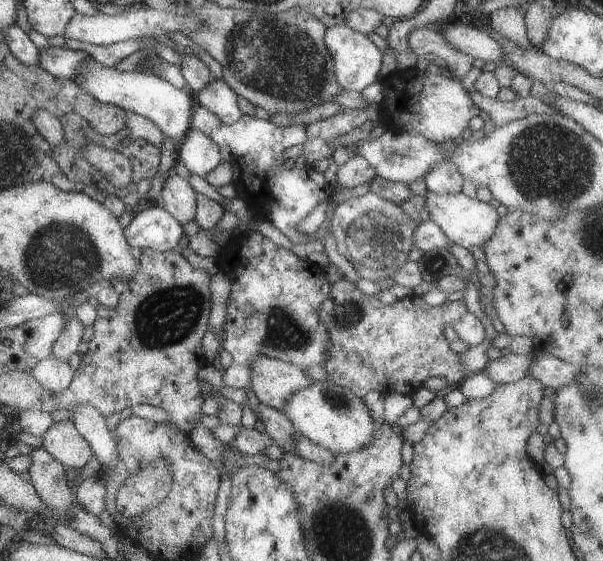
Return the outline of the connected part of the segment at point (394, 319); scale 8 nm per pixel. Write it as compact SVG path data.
M344 278L328 287L329 294L319 313L320 322L328 329L328 359L321 365L326 372L325 382L346 387L358 397L363 397L368 391L376 391L382 396L392 393L411 396L430 377L444 377L448 384L455 387L469 374L460 355L450 349L450 343L443 335L445 326L451 326L467 312L463 299L446 300L442 305L431 307L420 296L412 294L391 305L382 305L378 299L364 295Z

